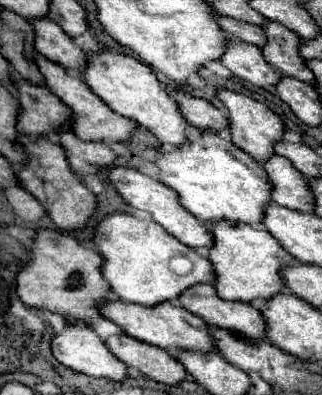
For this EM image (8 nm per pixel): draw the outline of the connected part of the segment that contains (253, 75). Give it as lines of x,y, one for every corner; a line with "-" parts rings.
228,40
226,52
220,56
220,64
224,64
234,76
262,88
274,86
280,78
280,74
262,58
260,48
240,40

